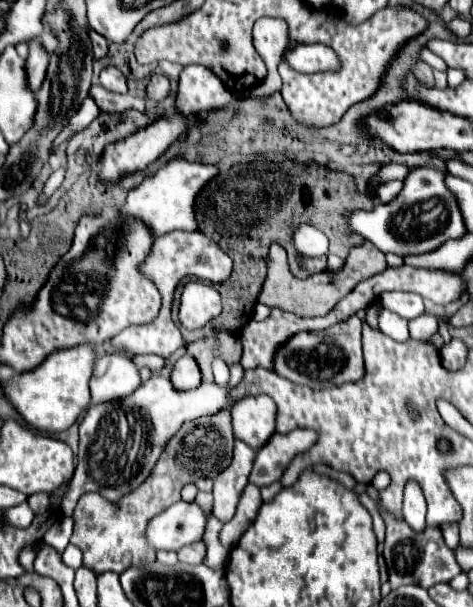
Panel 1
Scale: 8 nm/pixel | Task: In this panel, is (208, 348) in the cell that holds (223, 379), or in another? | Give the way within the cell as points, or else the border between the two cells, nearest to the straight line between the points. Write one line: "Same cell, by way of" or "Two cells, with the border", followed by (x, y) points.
Two cells, with the border (214, 382), (214, 375), (212, 372), (212, 364), (214, 363), (214, 360), (217, 360), (218, 358), (227, 359), (229, 366)

